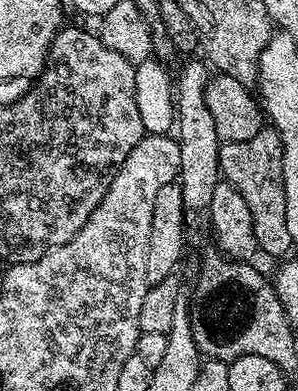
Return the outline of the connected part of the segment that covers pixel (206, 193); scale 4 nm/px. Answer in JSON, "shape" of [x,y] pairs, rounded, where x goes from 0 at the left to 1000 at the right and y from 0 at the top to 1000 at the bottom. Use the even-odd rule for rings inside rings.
{"shape":[[[681,156],[631,159],[604,179],[604,202],[584,210],[584,248],[597,294],[597,361],[604,368],[604,453],[597,471],[611,481],[617,535],[634,550],[695,550],[718,481],[742,463],[738,350],[718,307],[705,299],[705,276],[691,276],[691,215],[705,179]]]}

